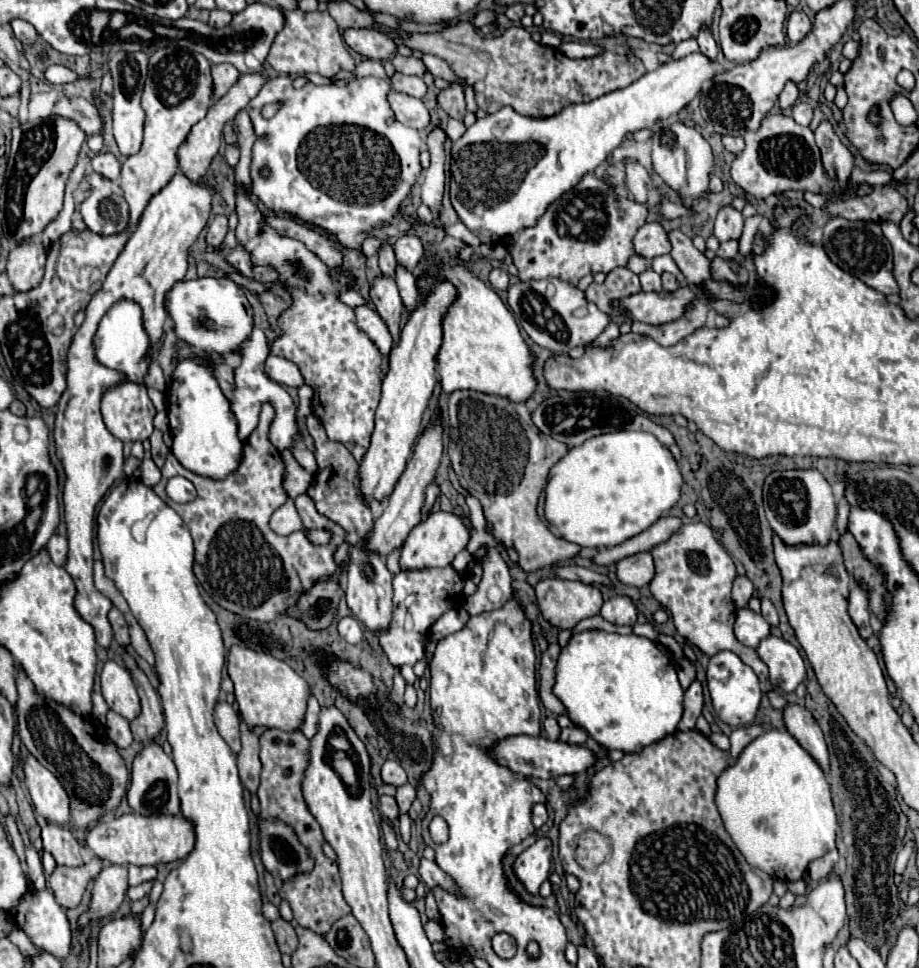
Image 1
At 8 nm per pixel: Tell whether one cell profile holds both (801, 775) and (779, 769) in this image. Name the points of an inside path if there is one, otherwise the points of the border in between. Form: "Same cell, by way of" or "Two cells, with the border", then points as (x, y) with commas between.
Same cell, by way of (793, 768)

